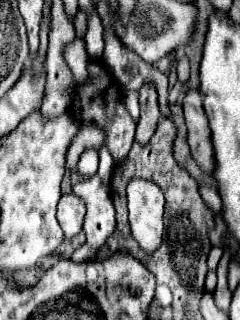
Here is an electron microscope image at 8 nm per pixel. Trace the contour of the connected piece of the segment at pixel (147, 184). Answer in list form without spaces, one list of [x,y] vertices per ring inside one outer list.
[[[132,179],[126,193],[132,237],[138,241],[140,249],[154,253],[160,247],[164,233],[164,193],[156,183],[144,179]]]

